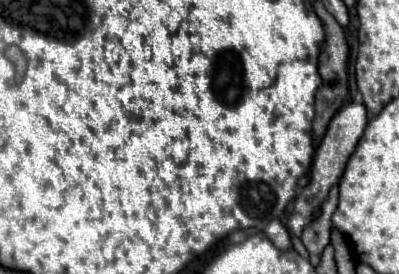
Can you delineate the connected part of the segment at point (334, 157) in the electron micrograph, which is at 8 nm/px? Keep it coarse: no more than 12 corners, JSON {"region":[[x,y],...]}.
{"region":[[346,104],[316,146],[310,184],[294,200],[288,230],[300,238],[342,176],[368,122]]}

